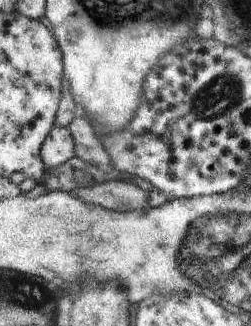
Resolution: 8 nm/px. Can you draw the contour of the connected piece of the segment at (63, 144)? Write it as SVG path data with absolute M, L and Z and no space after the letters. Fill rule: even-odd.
M55 127L43 147L43 159L48 171L64 165L77 155L77 140L73 131L66 127Z

